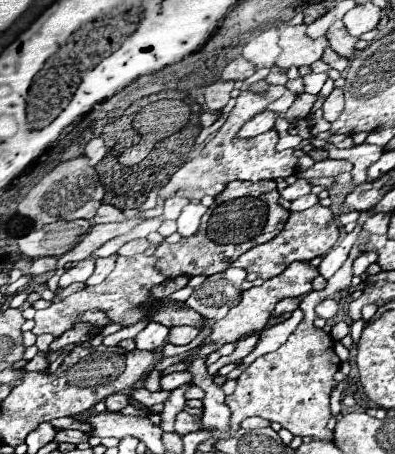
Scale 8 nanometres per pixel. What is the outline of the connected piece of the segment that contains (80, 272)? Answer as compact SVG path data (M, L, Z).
M88 257L88 259L84 259L84 261L76 263L74 267L66 269L66 273L60 277L58 285L60 285L60 287L68 287L68 285L72 285L72 283L76 283L76 281L82 281L82 283L84 283L92 273L94 273L94 259Z

